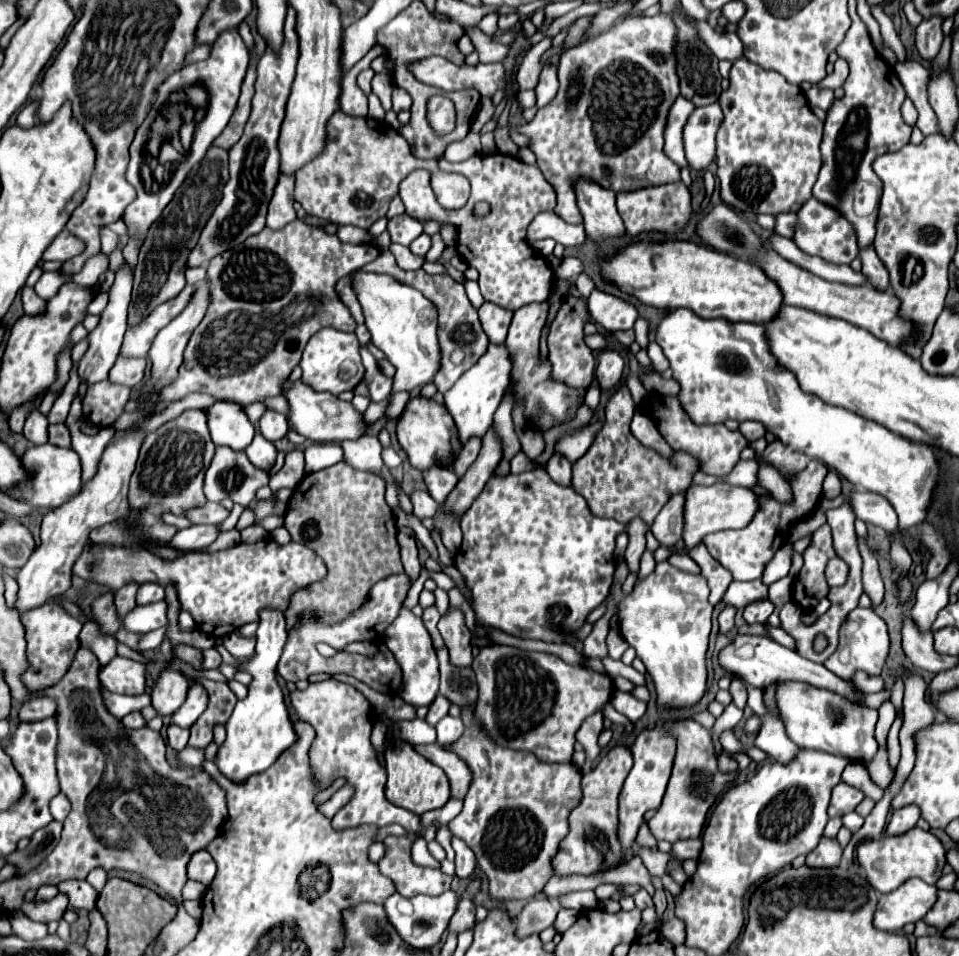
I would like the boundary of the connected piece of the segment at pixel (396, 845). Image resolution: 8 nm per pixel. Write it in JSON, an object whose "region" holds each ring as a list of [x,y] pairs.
{"region":[[[407,836],[385,838],[385,856],[379,860],[379,870],[395,882],[399,894],[411,898],[417,894],[443,894],[449,890],[451,876],[443,874],[439,868],[417,866],[411,860],[413,840]]]}

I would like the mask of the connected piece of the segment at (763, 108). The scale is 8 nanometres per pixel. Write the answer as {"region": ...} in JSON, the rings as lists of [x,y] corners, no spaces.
{"region":[[[745,58],[735,60],[733,68],[731,68],[731,84],[725,92],[721,92],[719,96],[719,104],[723,108],[725,120],[717,132],[717,178],[721,182],[721,200],[729,206],[733,206],[739,212],[747,212],[747,214],[781,214],[781,212],[797,212],[809,198],[811,198],[811,186],[815,184],[815,178],[819,174],[819,166],[821,166],[821,152],[819,152],[819,144],[823,138],[823,122],[811,112],[809,102],[803,94],[803,90],[795,84],[789,84],[779,72],[773,70],[763,70],[761,66],[755,66],[753,62],[747,62]]]}

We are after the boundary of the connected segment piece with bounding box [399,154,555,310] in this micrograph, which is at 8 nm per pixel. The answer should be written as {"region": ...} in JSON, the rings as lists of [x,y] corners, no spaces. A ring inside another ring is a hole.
{"region":[[[475,154],[463,162],[437,160],[443,172],[463,174],[471,182],[471,198],[459,210],[443,208],[431,190],[429,174],[425,170],[411,172],[399,186],[399,196],[405,204],[405,212],[421,222],[425,220],[445,220],[457,228],[457,246],[459,256],[467,266],[479,272],[479,288],[485,302],[493,302],[507,310],[519,310],[521,306],[533,302],[547,302],[553,292],[555,272],[547,264],[545,256],[535,254],[527,244],[527,226],[539,212],[555,208],[555,188],[543,178],[537,166],[529,166],[509,154]],[[487,202],[489,212],[477,216],[475,204]]]}

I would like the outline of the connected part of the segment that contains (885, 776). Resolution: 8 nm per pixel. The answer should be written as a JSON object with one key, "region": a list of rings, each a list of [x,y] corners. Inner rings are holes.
{"region":[[[879,748],[879,752],[875,754],[875,758],[865,760],[865,762],[861,762],[861,764],[867,768],[871,780],[873,780],[879,788],[889,788],[889,784],[893,782],[891,778],[895,776],[895,768],[889,764],[887,748]]]}

